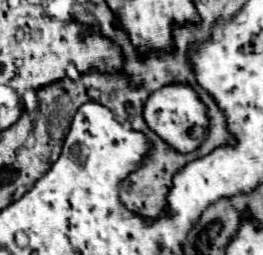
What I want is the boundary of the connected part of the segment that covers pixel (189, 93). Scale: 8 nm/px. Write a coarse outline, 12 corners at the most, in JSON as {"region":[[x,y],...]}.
{"region":[[184,85],[154,91],[142,115],[178,151],[206,137],[206,107]]}

